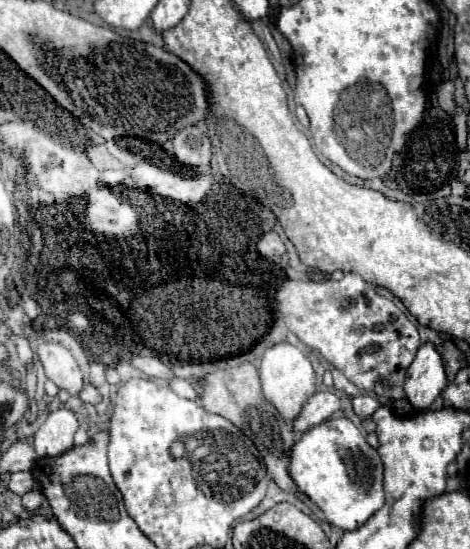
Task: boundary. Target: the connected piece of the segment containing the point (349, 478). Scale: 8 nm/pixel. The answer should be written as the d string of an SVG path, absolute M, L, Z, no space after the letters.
M329 419L321 425L315 425L307 429L301 439L291 449L291 477L297 483L297 487L315 503L325 519L341 527L343 531L359 529L375 511L379 511L385 503L385 491L383 491L383 465L377 455L377 451L367 445L363 433L349 421L349 419Z

